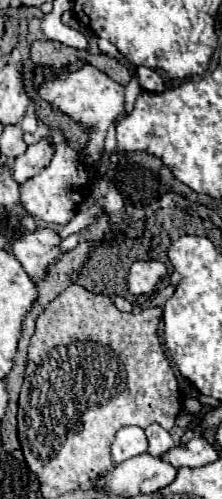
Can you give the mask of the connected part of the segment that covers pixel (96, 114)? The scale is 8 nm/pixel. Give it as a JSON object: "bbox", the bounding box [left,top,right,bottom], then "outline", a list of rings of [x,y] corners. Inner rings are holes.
{"bbox":[37,65,125,161],"outline":[[[85,65],[79,71],[73,71],[73,73],[63,71],[55,79],[45,81],[41,87],[37,87],[37,93],[43,99],[47,99],[53,107],[71,115],[75,121],[79,121],[81,125],[85,125],[89,129],[89,145],[85,147],[85,155],[89,157],[87,161],[97,161],[103,153],[103,139],[107,135],[109,125],[113,123],[113,119],[123,115],[125,87],[115,83],[113,79],[109,79],[99,69],[95,69],[91,65]]]}

